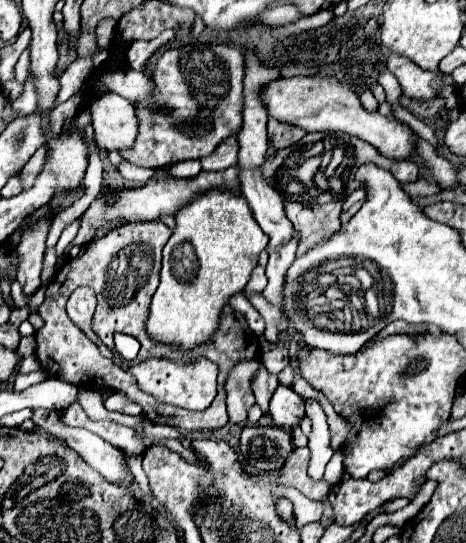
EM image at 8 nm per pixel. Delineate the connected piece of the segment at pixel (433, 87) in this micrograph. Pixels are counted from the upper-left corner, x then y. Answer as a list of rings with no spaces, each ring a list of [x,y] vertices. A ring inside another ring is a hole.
[[[391,54],[387,60],[387,68],[397,76],[403,96],[411,100],[431,100],[439,96],[439,88],[443,84],[443,72],[425,72],[405,56]]]

